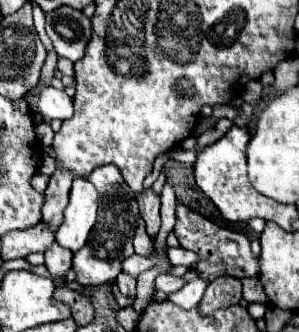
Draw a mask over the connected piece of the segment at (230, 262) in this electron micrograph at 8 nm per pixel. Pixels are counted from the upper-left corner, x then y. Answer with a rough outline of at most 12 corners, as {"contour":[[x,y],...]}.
{"contour":[[177,203],[181,247],[205,281],[255,277],[259,261],[243,233]]}

